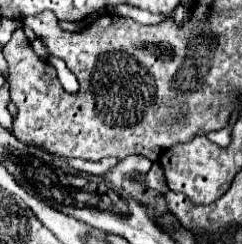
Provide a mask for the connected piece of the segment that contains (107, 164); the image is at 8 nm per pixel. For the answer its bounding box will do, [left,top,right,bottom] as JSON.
[71,157,119,175]

